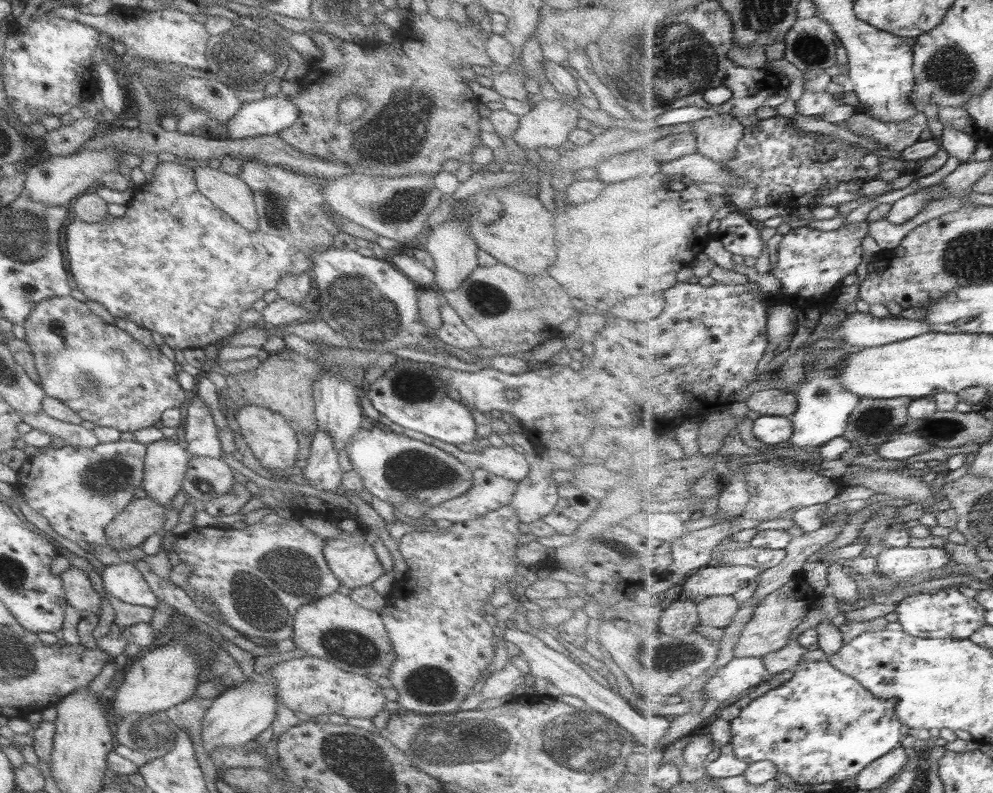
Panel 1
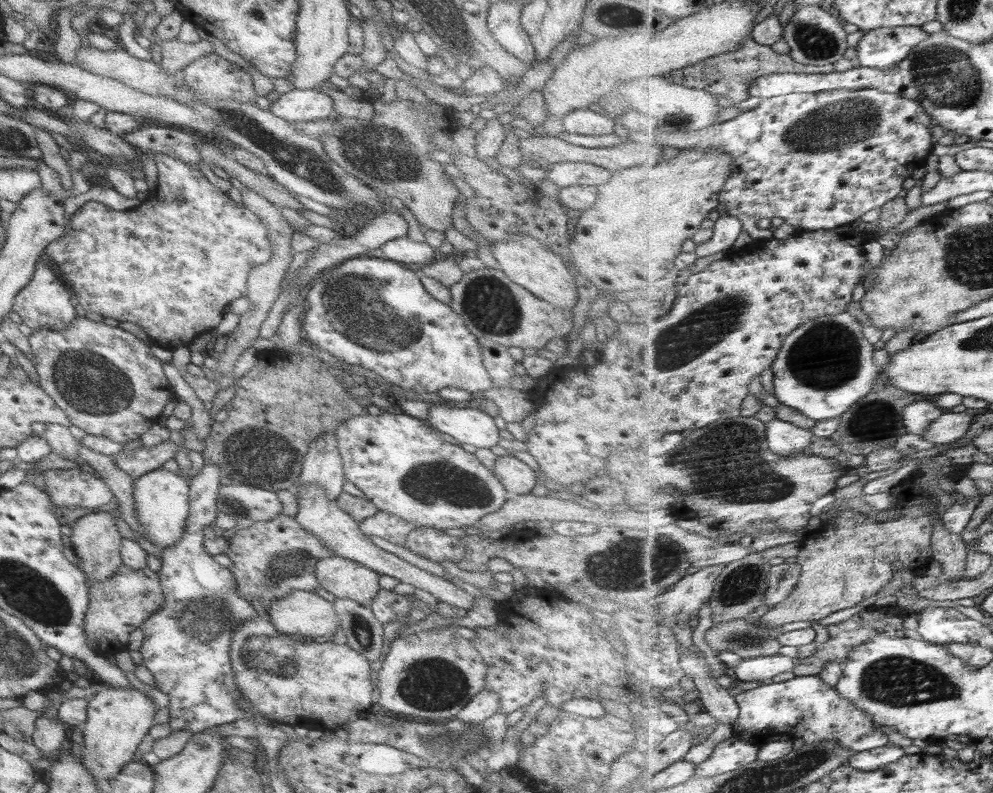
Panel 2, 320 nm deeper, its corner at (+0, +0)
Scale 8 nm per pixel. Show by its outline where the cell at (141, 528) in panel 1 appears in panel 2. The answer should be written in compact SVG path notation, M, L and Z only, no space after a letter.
M95 510L80 516L70 529L71 535L68 538L70 548L77 556L76 567L81 569L87 582L97 584L111 578L116 568L122 565L118 551L122 536L117 532L112 516L108 512Z

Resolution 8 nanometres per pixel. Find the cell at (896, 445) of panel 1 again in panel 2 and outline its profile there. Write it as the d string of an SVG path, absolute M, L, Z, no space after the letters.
M946 410L921 437L933 445L957 443L969 433L969 428L975 422L976 417L967 412Z

